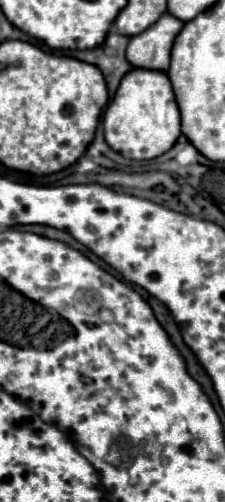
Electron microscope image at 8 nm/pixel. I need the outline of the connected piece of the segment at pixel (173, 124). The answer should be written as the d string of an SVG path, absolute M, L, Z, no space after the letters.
M131 69L123 79L121 85L103 115L103 129L105 141L125 159L155 159L167 153L177 137L181 135L181 119L179 109L175 103L175 95L171 89L171 81L163 71L151 69Z

